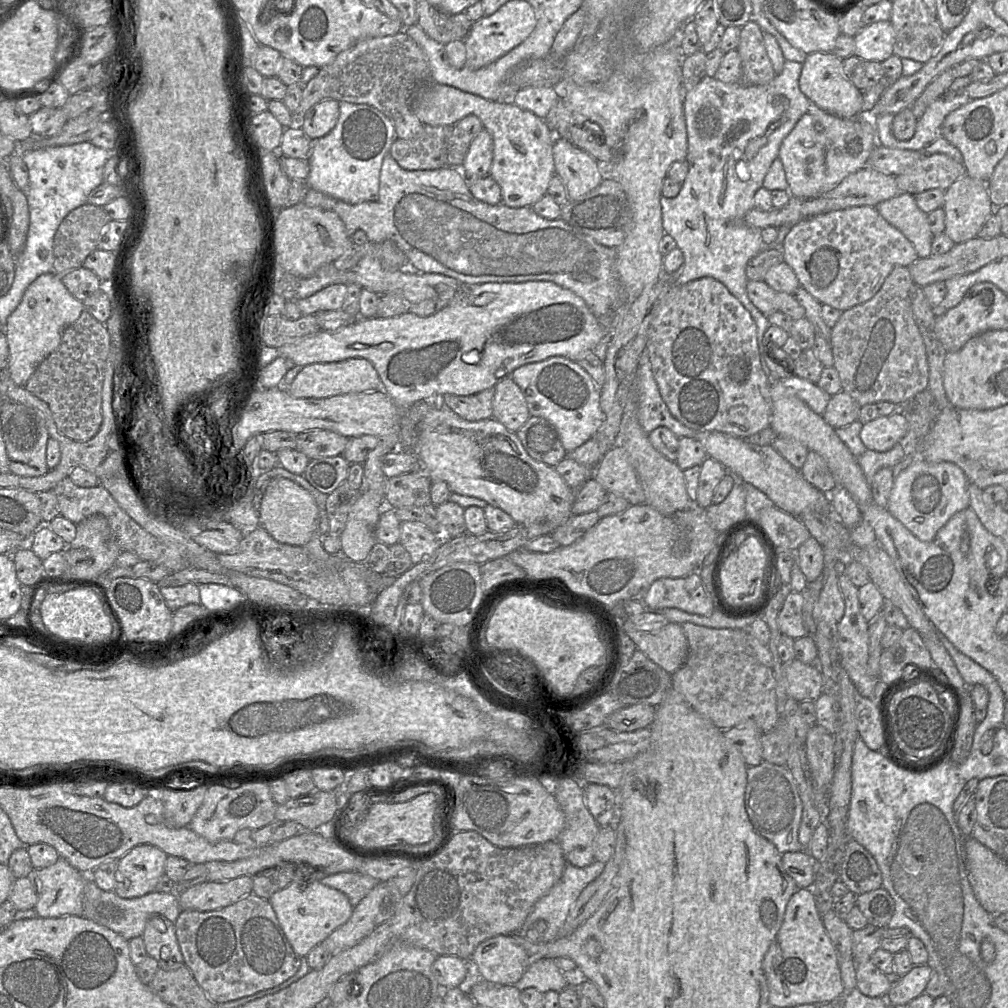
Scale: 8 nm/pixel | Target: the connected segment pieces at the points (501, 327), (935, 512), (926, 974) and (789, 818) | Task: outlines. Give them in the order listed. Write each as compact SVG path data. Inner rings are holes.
M527 281L521 283L483 283L466 284L460 283L451 302L433 315L420 317L409 311L399 316L388 318L357 319L349 325L340 327L334 331L319 330L301 341L279 347L280 356L291 359L296 365L306 366L314 363L340 362L349 358L364 358L371 362L378 372L382 383L382 389L392 399L402 416L415 402L421 400L439 399L446 394L457 396L469 396L477 394L483 390L494 388L497 382L505 377L510 377L511 373L518 367L539 362L551 356L563 356L576 361L576 357L588 350L595 350L605 335L605 329L601 326L599 319L590 311L582 298L572 291L563 288L551 281Z
M919 458L895 478L886 508L915 537L928 542L954 514L970 506L968 484L965 473L956 464L928 463Z
M926 963L915 965L905 975L893 977L892 986L886 996L889 1003L908 1004L911 1000L924 993L933 969Z
M763 761L758 766L747 768L747 785L745 790L745 810L755 831L770 841L780 854L802 851L798 833L802 819L802 801L791 772L785 766Z

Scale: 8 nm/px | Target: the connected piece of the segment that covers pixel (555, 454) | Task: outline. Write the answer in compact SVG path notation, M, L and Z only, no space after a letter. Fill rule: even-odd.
M530 416L515 433L526 452L539 462L555 467L567 456L555 427L542 417Z

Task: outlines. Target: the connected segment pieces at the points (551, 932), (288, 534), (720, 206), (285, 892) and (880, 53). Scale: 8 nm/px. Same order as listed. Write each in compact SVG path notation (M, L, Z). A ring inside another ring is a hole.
M595 860L583 868L567 863L560 880L535 903L519 933L524 934L533 929L532 925L536 921L544 920L547 930L542 936L542 943L558 938L572 905L582 890L601 875L604 868L604 863Z
M275 478L259 503L259 525L280 543L305 546L317 532L318 513L316 501L307 490L290 479Z
M785 61L783 70L766 85L744 85L742 83L723 83L714 77L705 76L693 89L685 92L684 115L687 130L688 173L675 198L661 196L662 226L664 233L671 236L684 255L681 273L675 281L683 285L690 281L712 277L724 284L749 311L757 326L757 339L761 364L767 355L767 347L762 338L771 326L767 315L764 315L750 301L747 294L746 266L757 254L764 250L781 247L791 229L791 225L778 227L778 236L774 243L765 244L761 237L761 229L746 224L745 215L754 208L754 195L763 185L763 180L772 162L778 158L782 141L792 131L798 120L814 106L799 88L799 77L803 64ZM754 138L765 138L765 142L755 157L747 159L745 149Z
M292 881L284 889L275 892L268 901L288 942L299 957L307 956L335 929L347 922L354 908L344 893L320 881Z
M890 21L865 25L855 36L854 55L882 63L893 55L894 29Z

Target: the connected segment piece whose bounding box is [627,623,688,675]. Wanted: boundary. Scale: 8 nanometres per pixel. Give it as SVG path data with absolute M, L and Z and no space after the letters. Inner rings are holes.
M668 623L657 631L631 631L627 635L638 650L670 675L687 659L688 642L681 624Z

